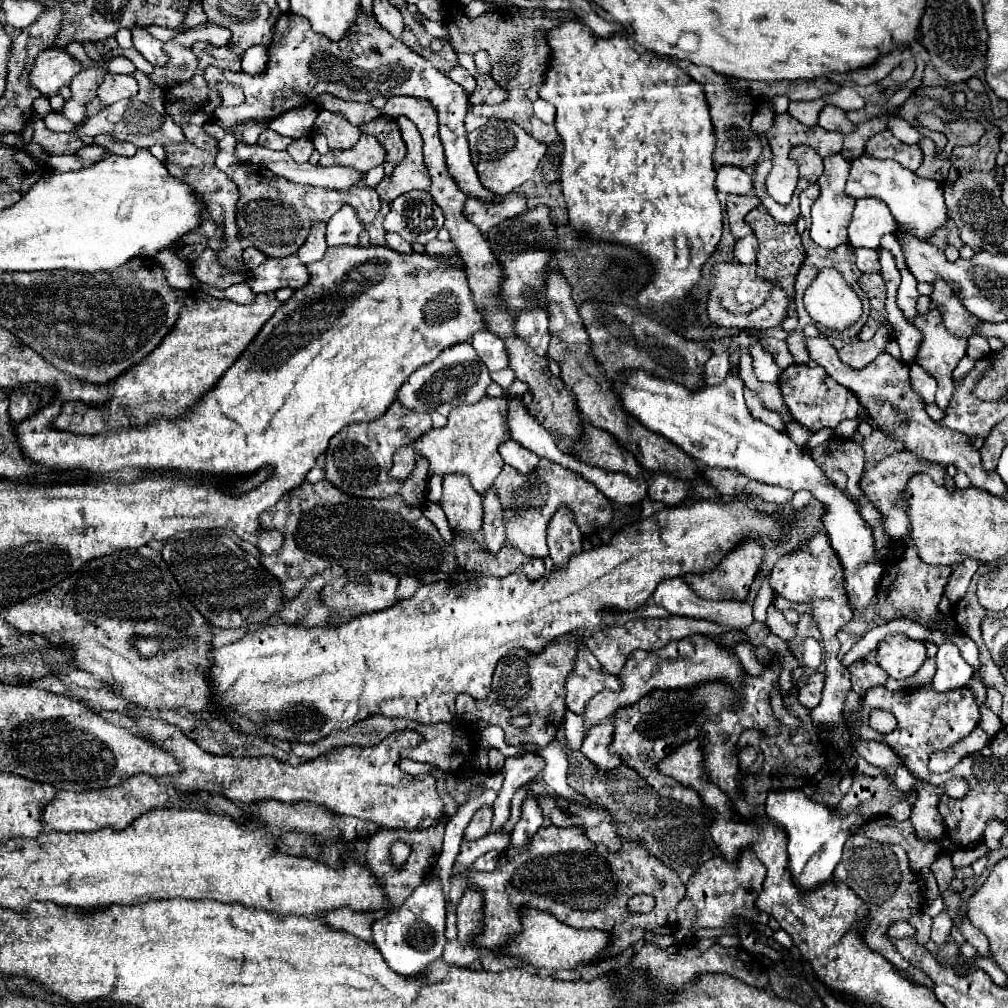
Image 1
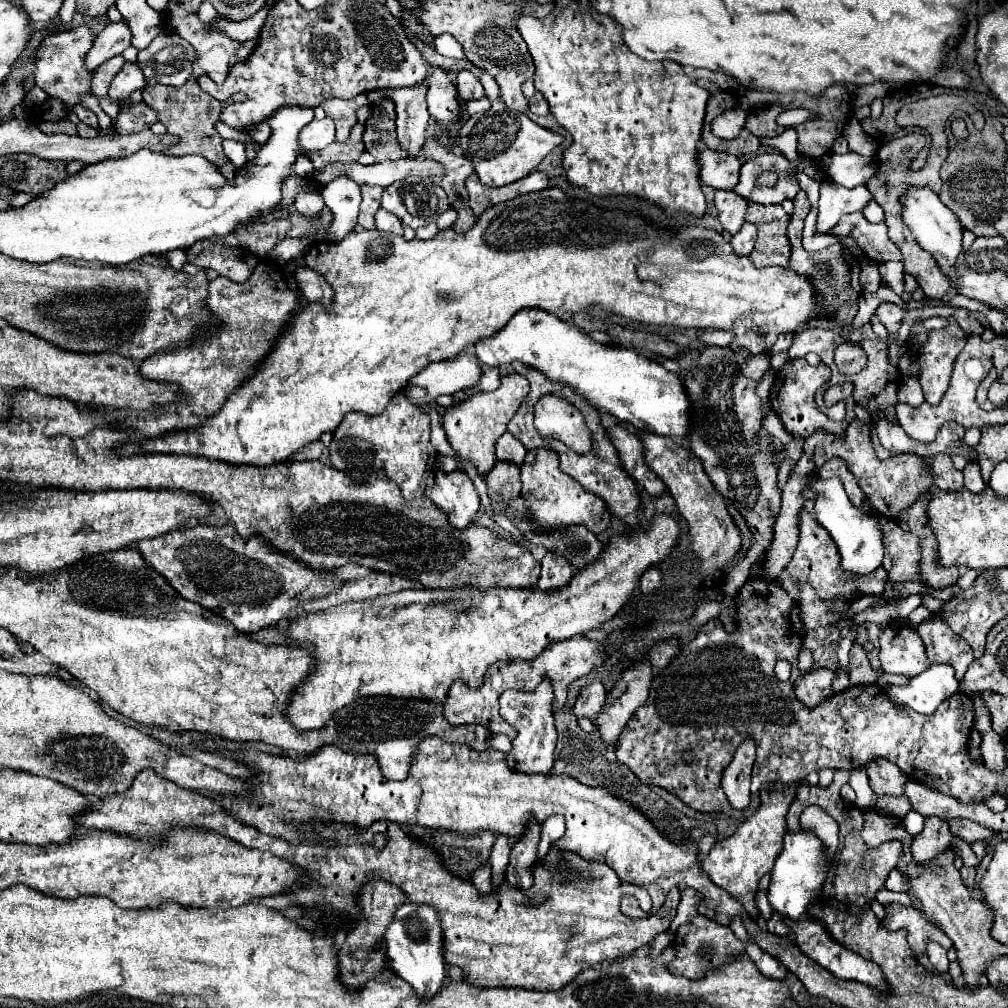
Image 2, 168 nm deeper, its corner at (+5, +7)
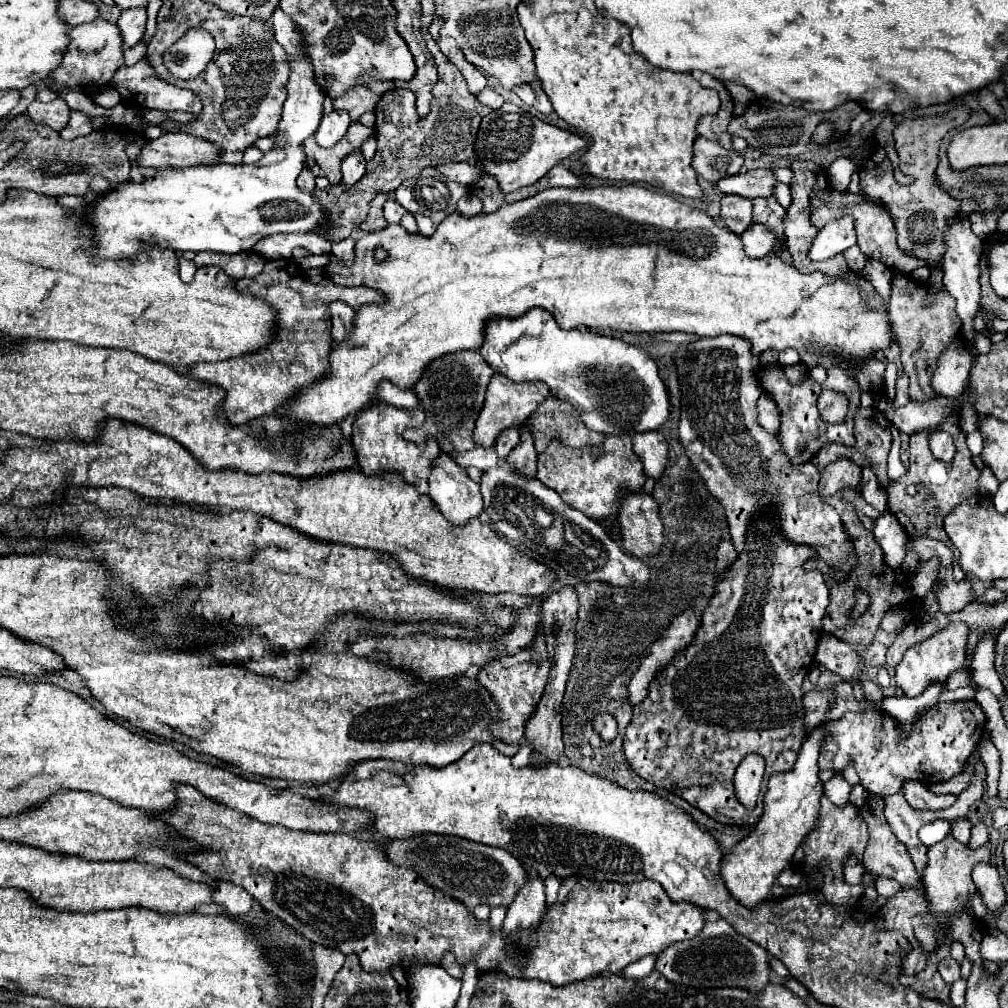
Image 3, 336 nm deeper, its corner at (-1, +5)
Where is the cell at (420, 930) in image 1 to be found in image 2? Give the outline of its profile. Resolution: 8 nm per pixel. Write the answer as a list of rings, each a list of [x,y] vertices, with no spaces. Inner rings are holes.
[[[406,901],[392,915],[392,923],[388,923],[388,931],[384,931],[386,957],[390,969],[400,975],[406,983],[414,987],[418,997],[432,997],[444,983],[444,933],[440,927],[440,917],[434,907],[428,903],[412,903]]]

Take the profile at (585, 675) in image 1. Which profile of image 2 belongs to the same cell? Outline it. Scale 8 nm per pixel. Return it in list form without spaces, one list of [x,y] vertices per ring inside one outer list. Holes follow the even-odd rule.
[[[596,679],[596,683],[590,683],[588,687],[584,687],[584,691],[580,691],[576,705],[574,705],[576,717],[594,719],[598,715],[598,711],[602,709],[604,699],[606,699],[606,689],[604,689],[602,681]]]

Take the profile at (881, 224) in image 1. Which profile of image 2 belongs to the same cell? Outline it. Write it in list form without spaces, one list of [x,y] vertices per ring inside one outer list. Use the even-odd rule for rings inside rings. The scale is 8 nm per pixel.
[[[821,183],[817,232],[829,233],[843,215],[862,211],[870,201],[872,193],[864,185],[846,189],[838,187],[836,183]]]

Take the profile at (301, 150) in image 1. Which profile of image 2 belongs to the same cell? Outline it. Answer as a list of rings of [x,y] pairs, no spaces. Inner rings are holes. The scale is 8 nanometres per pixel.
[[[324,117],[320,121],[312,121],[308,123],[300,135],[300,151],[308,153],[308,151],[316,151],[316,149],[324,149],[326,145],[330,145],[334,141],[334,121]]]

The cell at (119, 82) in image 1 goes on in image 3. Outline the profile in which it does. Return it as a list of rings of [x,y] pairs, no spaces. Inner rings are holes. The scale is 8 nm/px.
[[[146,57],[140,59],[136,65],[120,67],[112,77],[112,87],[122,95],[124,103],[132,101],[132,103],[136,103],[136,105],[140,105],[144,109],[166,109],[166,111],[182,109],[182,111],[190,111],[190,113],[196,113],[196,115],[202,111],[202,101],[194,91],[182,89],[182,87],[176,87],[176,85],[170,85],[170,83],[162,81],[156,75],[150,61],[146,61]]]

